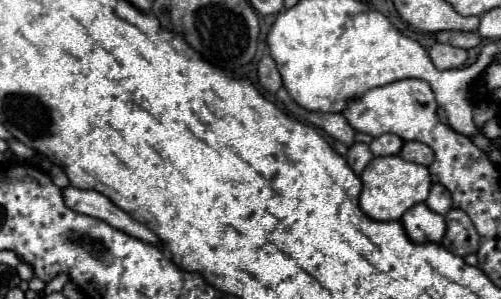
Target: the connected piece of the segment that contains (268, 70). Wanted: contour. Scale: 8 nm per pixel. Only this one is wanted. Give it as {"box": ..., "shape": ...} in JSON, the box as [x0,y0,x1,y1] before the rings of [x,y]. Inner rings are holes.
{"box":[257,54,281,92],"shape":[[[267,54],[261,58],[259,66],[257,66],[257,76],[259,76],[259,84],[267,90],[267,92],[277,92],[281,86],[281,76],[277,72],[277,64],[275,60]]]}

